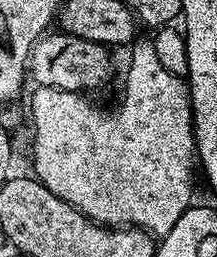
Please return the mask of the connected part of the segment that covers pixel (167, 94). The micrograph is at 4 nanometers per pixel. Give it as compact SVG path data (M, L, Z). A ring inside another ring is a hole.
M146 35L137 36L136 40L132 42L130 46L130 52L132 52L132 58L128 61L128 74L124 77L124 90L120 93L120 102L117 103L113 109L103 109L100 105L91 105L87 101L87 96L81 95L80 93L71 93L65 89L59 89L58 87L42 87L41 85L36 85L33 88L32 93L32 169L31 172L34 174L36 180L41 181L48 190L54 195L58 195L58 199L62 199L66 203L70 203L78 211L82 211L82 215L86 215L92 221L95 221L97 225L106 225L109 227L135 227L138 229L143 229L145 233L151 233L157 238L165 237L170 231L170 227L174 227L174 223L178 223L178 219L182 219L182 215L190 208L193 204L194 198L192 198L192 165L194 169L194 162L197 160L196 156L196 136L192 130L192 97L188 93L188 83L187 80L178 75L174 75L170 71L166 71L166 67L162 67L162 63L158 59L158 51L154 51L154 43L152 42L152 37Z

